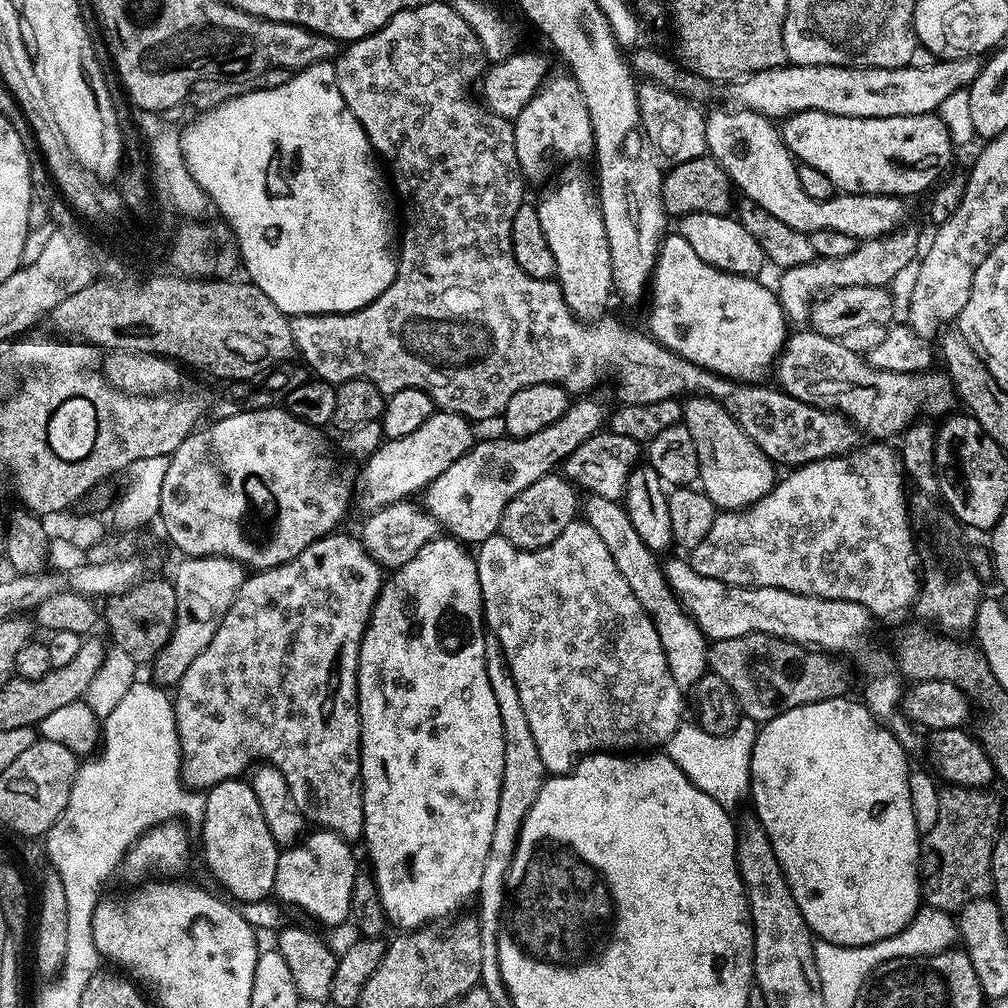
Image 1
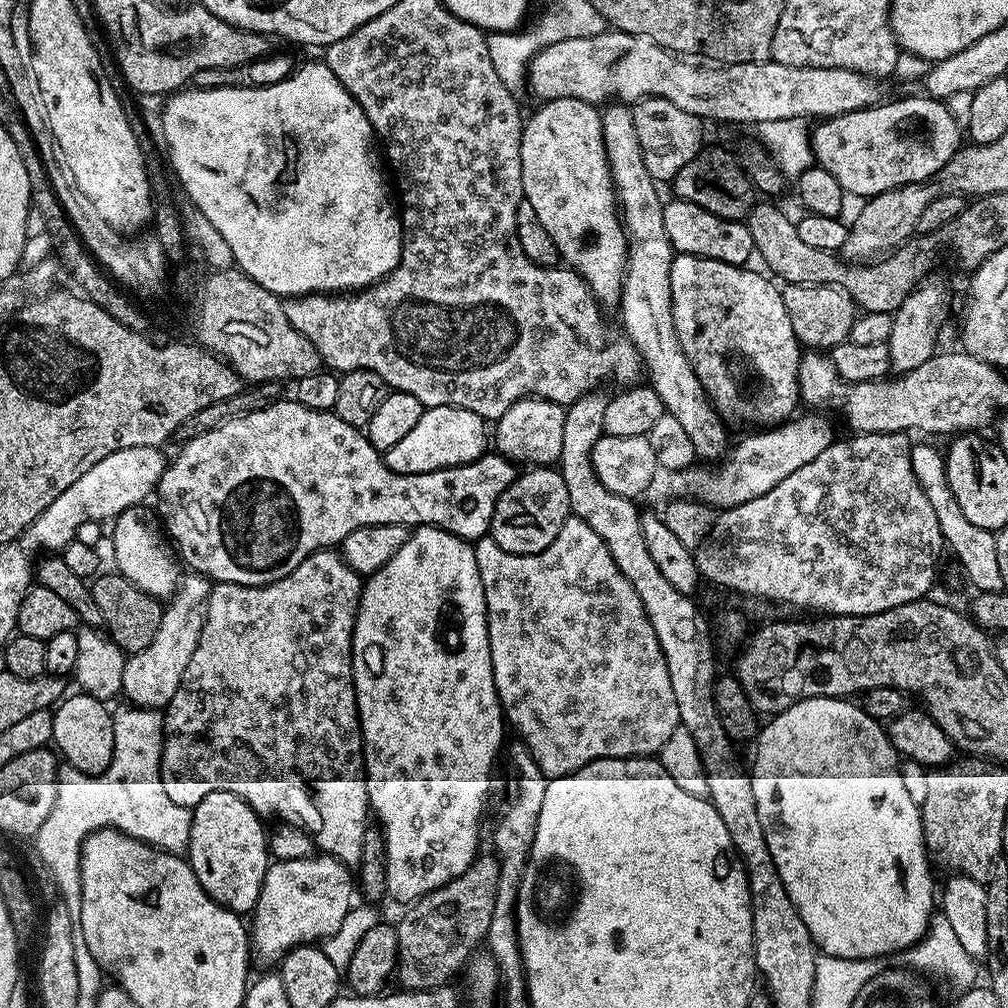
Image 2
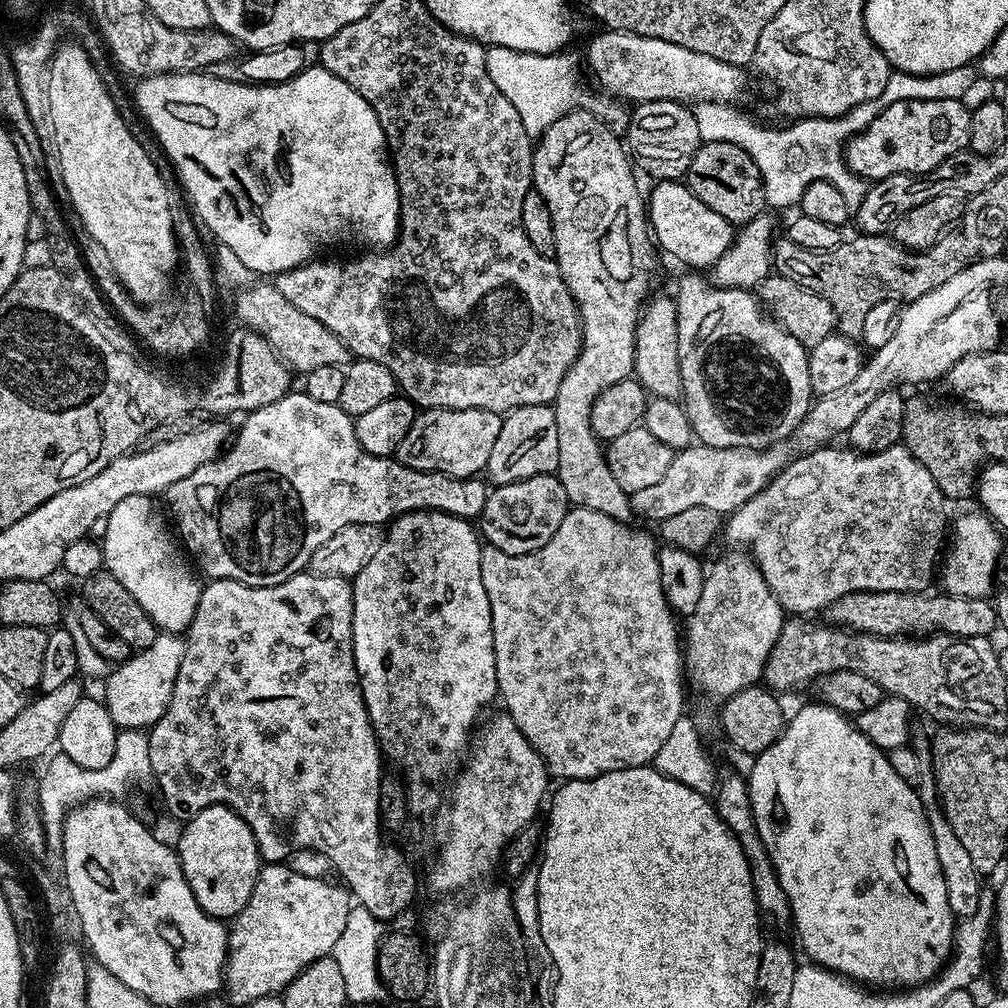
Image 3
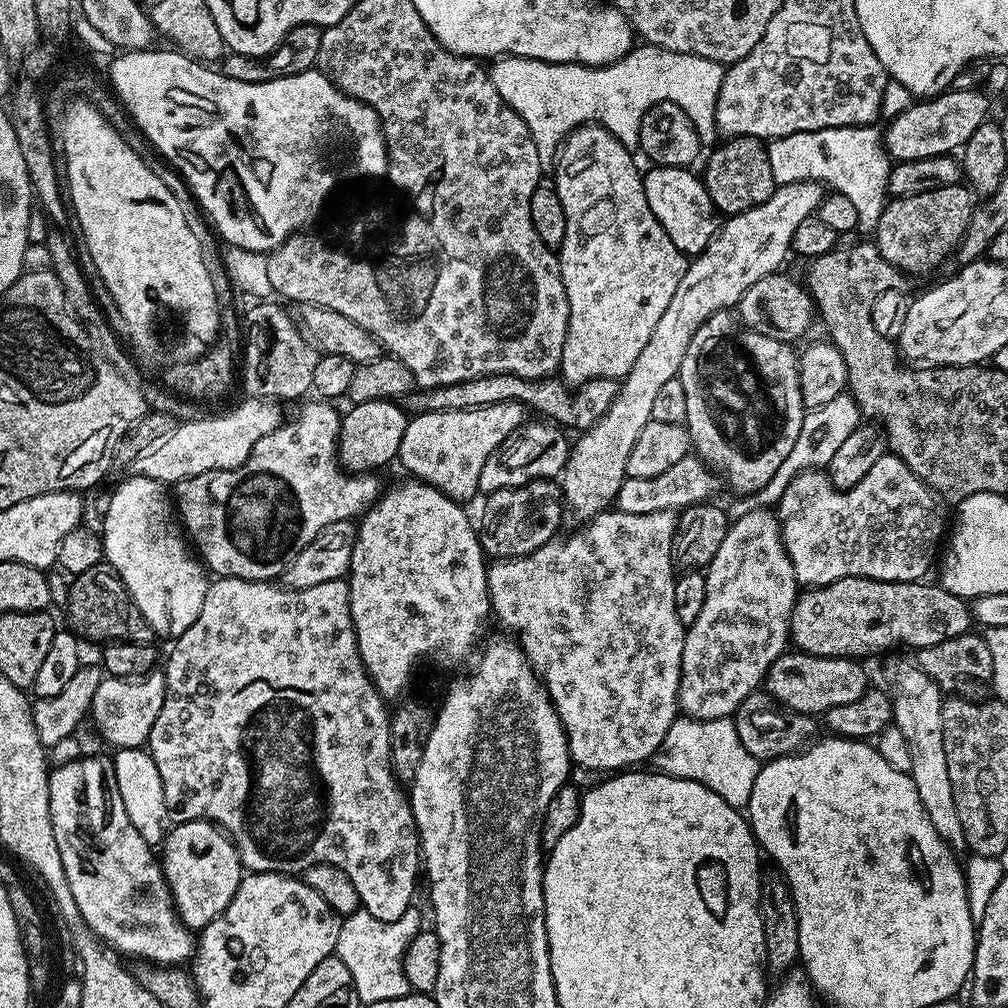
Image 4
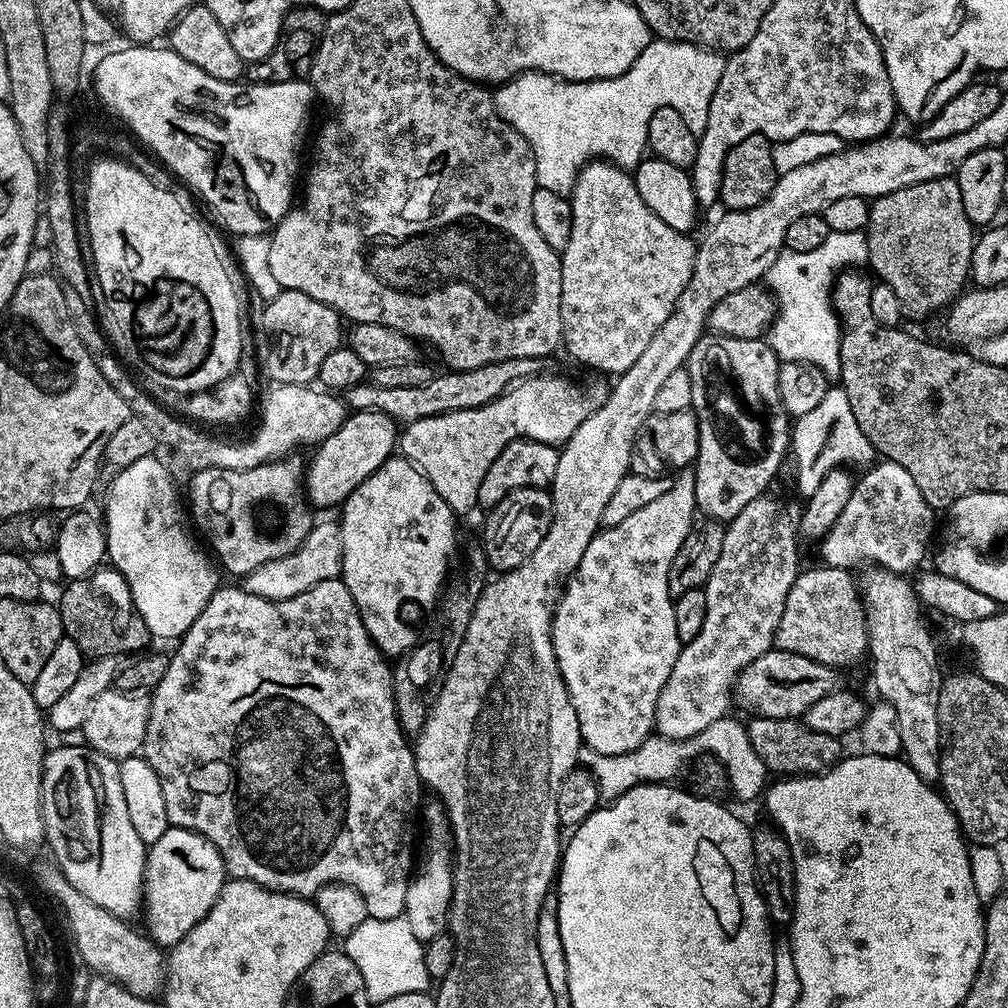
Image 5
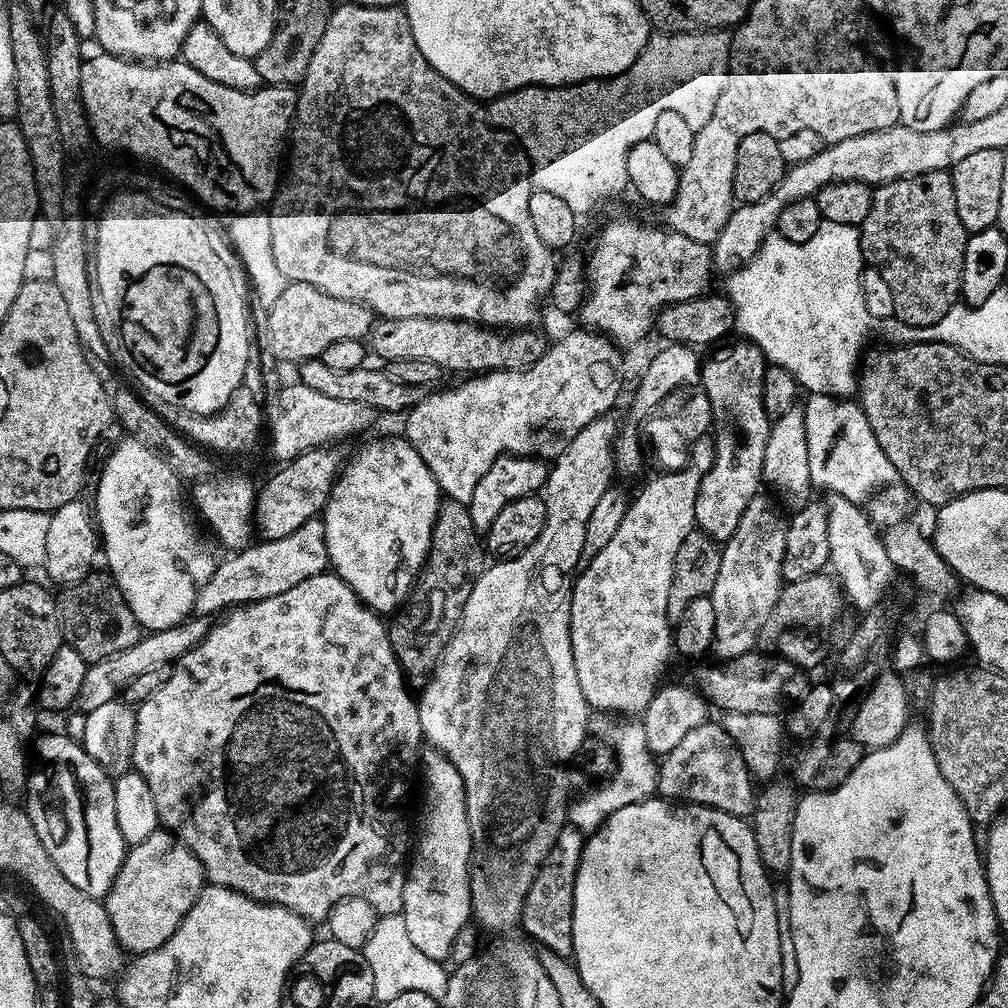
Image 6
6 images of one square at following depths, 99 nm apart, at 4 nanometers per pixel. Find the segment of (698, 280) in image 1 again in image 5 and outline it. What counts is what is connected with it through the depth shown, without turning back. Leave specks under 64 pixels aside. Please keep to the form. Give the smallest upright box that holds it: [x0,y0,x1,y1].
[686,334,793,522]

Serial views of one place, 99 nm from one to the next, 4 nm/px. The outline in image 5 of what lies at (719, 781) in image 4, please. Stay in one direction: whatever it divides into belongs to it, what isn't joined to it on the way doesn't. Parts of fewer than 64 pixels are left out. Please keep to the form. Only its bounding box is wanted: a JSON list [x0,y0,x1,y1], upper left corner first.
[594,715,770,803]

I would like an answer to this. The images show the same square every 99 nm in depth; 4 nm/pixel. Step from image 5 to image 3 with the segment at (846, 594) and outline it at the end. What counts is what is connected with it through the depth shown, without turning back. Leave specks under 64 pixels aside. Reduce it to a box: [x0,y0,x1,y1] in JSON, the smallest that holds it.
[828,592,998,638]

